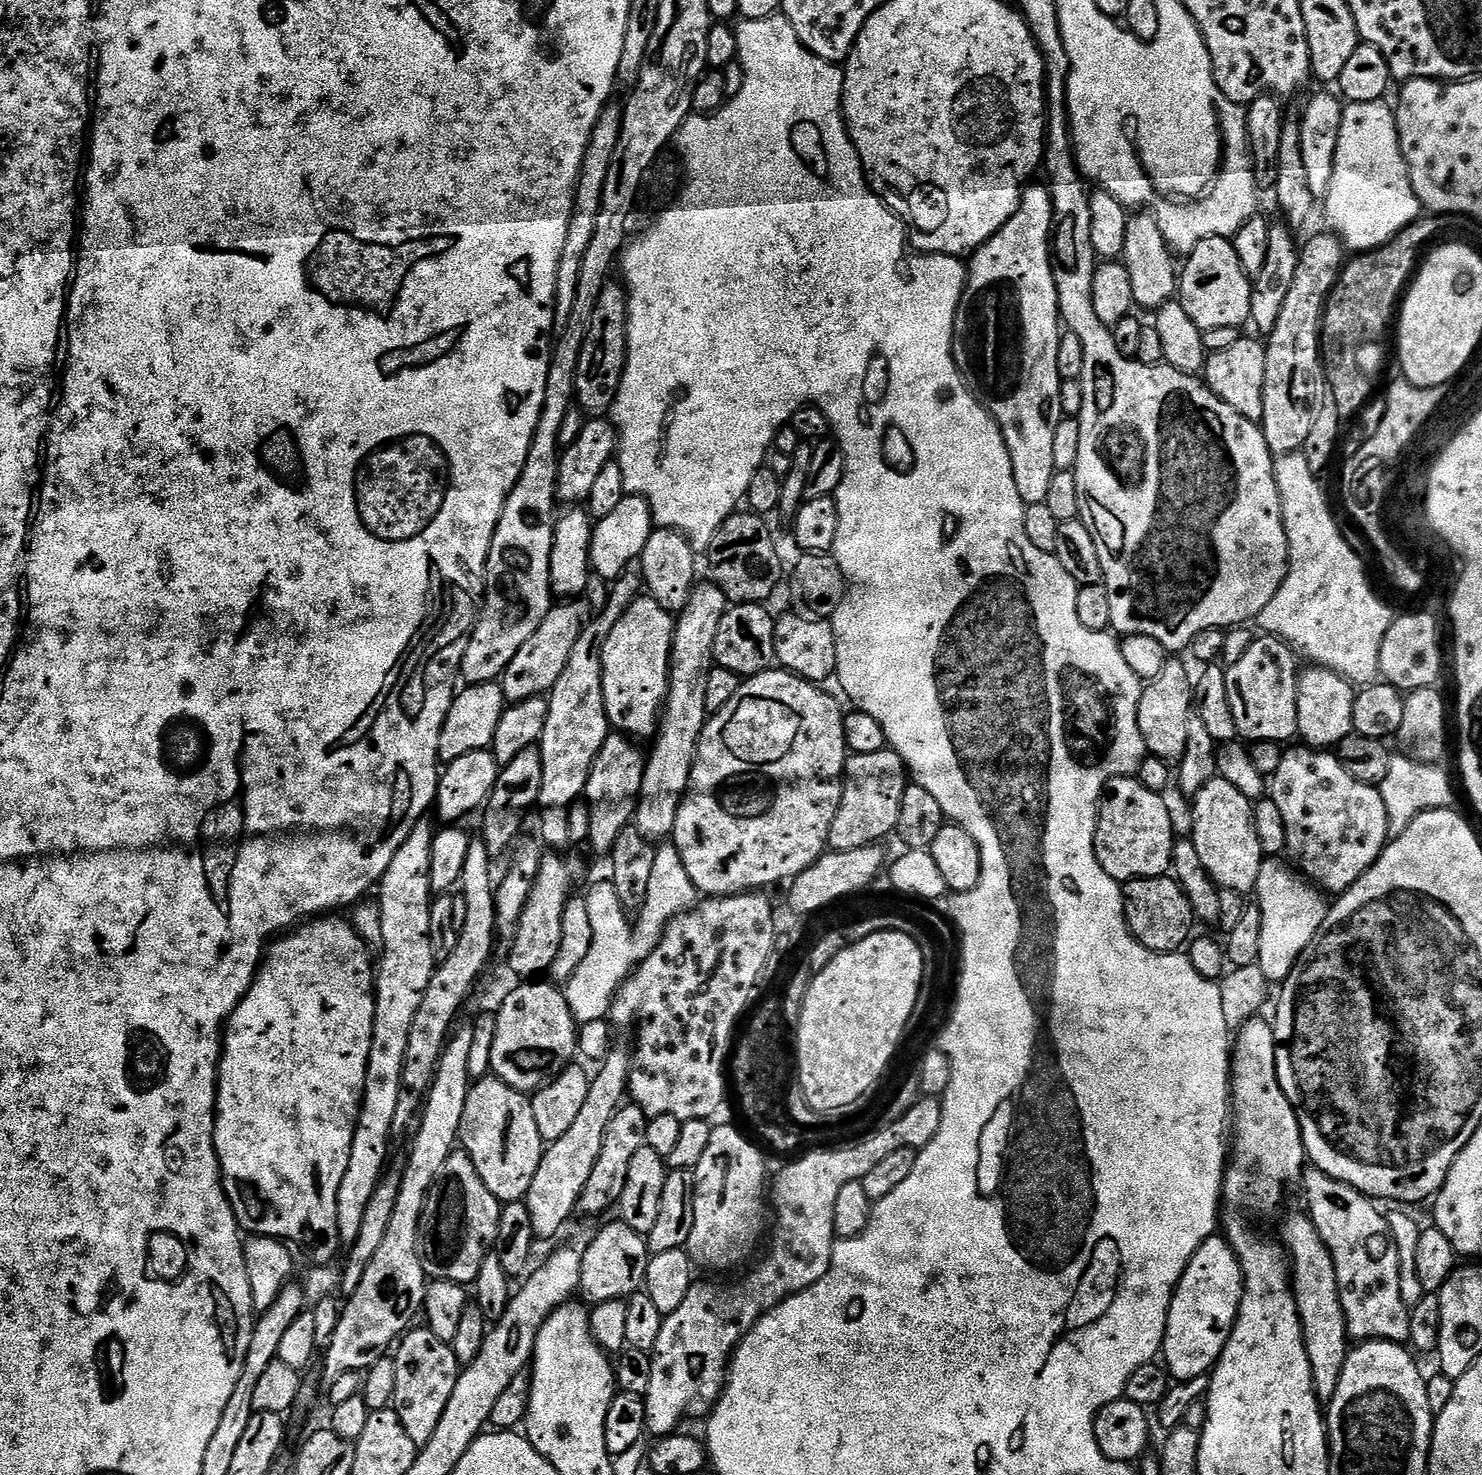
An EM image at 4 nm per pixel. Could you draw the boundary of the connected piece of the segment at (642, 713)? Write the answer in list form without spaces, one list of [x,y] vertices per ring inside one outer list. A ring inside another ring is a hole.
[[[641,594],[637,596],[636,603],[629,606],[626,614],[622,614],[618,626],[610,630],[610,638],[606,638],[606,646],[602,650],[602,686],[608,722],[615,731],[633,738],[655,737],[664,699],[668,696],[668,669],[672,667],[672,635],[675,629],[673,613],[662,610],[662,606],[658,606],[651,596]]]

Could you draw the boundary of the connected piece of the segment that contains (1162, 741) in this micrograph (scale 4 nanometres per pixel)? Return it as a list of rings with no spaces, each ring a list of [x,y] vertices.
[[[1172,658],[1166,666],[1162,666],[1162,674],[1158,678],[1147,681],[1140,693],[1138,706],[1138,730],[1144,739],[1145,749],[1151,755],[1162,758],[1170,766],[1179,765],[1182,754],[1186,754],[1186,729],[1190,713],[1194,708],[1194,680],[1188,677],[1188,672],[1179,664],[1179,659]]]

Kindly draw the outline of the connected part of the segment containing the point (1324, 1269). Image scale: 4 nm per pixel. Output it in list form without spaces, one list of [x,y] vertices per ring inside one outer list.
[[[1307,1214],[1286,1217],[1280,1228],[1280,1236],[1290,1257],[1292,1293],[1300,1315],[1306,1358],[1310,1358],[1312,1385],[1316,1399],[1327,1402],[1334,1398],[1334,1390],[1338,1390],[1338,1378],[1342,1378],[1342,1366],[1346,1366],[1350,1351],[1350,1337],[1346,1318],[1342,1314],[1334,1262],[1330,1258],[1330,1250],[1326,1250],[1326,1242],[1322,1242],[1311,1216]]]

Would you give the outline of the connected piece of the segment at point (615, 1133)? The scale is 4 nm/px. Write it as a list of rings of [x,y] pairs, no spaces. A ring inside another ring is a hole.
[[[625,1103],[610,1118],[610,1126],[606,1126],[606,1134],[602,1138],[602,1150],[598,1154],[598,1162],[594,1162],[594,1170],[590,1170],[590,1179],[576,1203],[576,1212],[584,1216],[598,1216],[607,1208],[615,1209],[622,1198],[622,1190],[626,1190],[626,1178],[630,1176],[630,1161],[638,1150],[645,1148],[647,1116],[637,1104]]]

